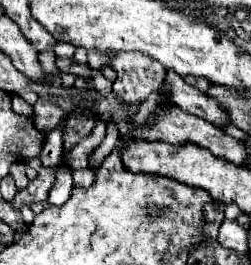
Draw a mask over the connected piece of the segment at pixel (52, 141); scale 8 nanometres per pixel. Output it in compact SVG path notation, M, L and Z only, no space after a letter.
M61 120L53 130L47 132L47 138L45 138L45 146L43 146L43 152L41 152L41 164L47 166L47 168L57 168L61 164L61 158L63 158L63 124L65 120Z

